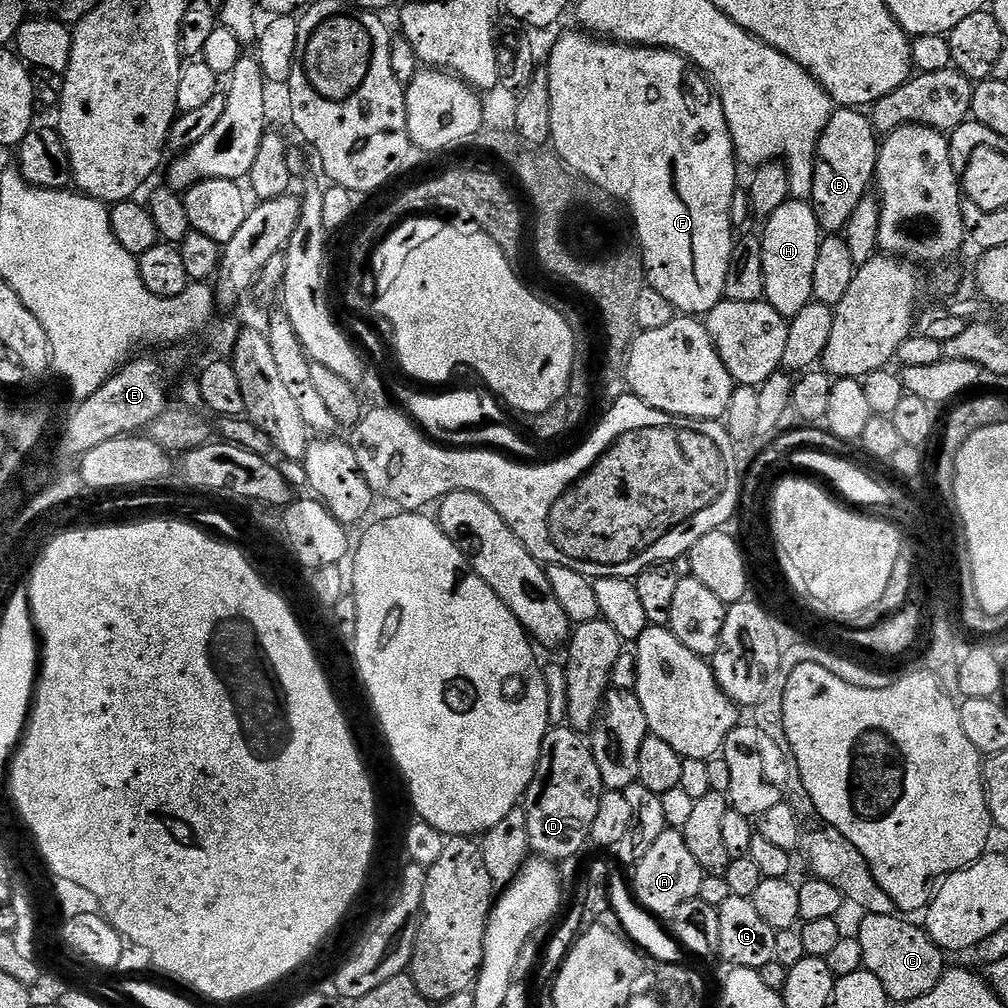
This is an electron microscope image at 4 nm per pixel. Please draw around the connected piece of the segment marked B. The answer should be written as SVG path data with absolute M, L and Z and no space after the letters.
M837 107L833 111L830 122L826 122L826 130L822 130L820 141L816 147L814 186L812 187L812 195L810 197L814 214L825 233L840 234L847 228L854 210L858 210L858 202L862 202L862 198L869 195L870 189L873 187L876 179L876 163L879 157L880 144L878 143L878 133L872 127L871 119L863 111L855 108Z

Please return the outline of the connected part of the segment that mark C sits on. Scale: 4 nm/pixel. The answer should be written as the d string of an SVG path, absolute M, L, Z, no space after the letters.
M867 913L856 937L864 960L863 967L879 978L886 986L889 999L896 1004L913 1001L929 993L935 981L946 974L943 949L937 947L921 925L906 920L909 919L899 915Z

